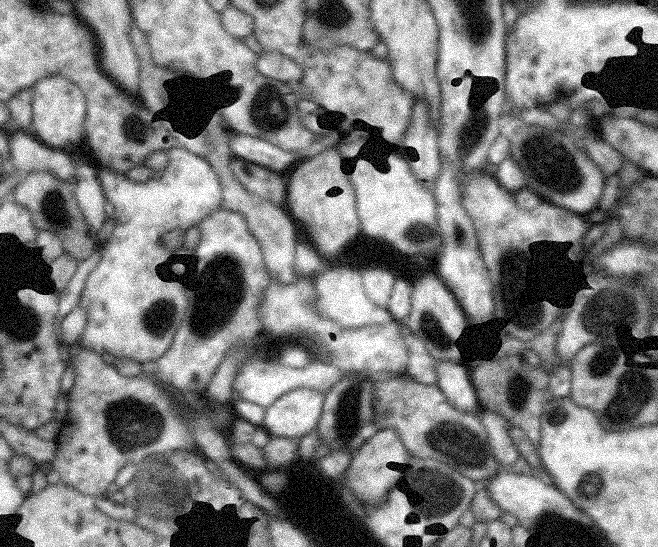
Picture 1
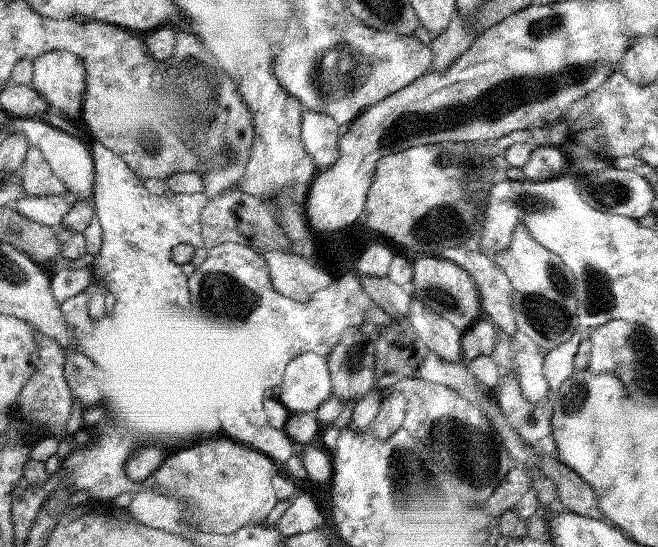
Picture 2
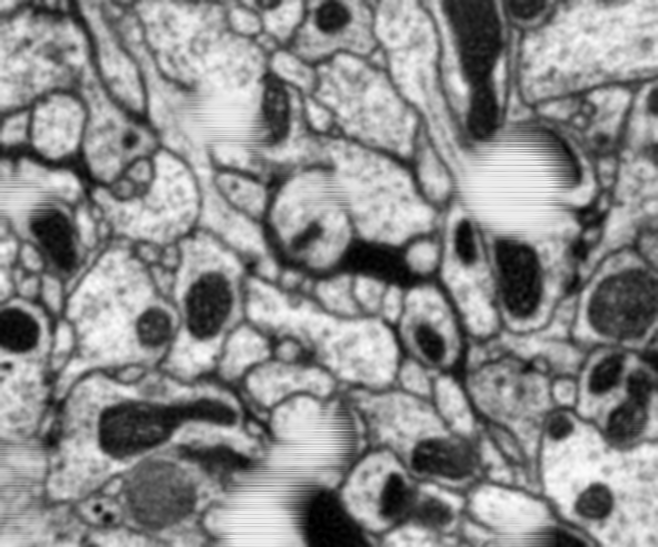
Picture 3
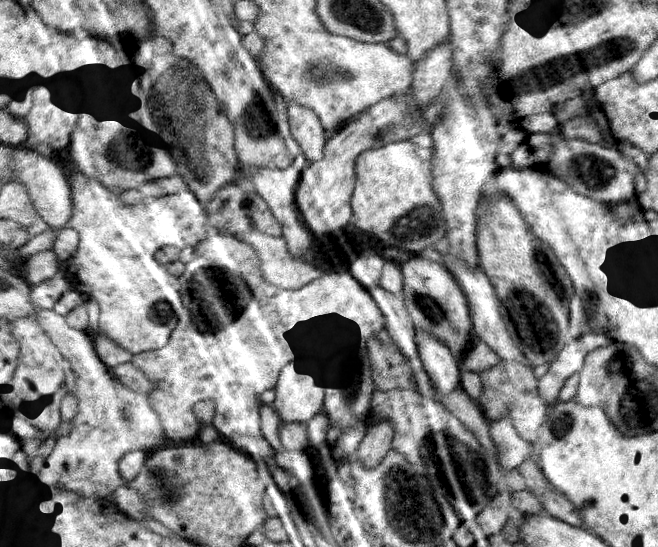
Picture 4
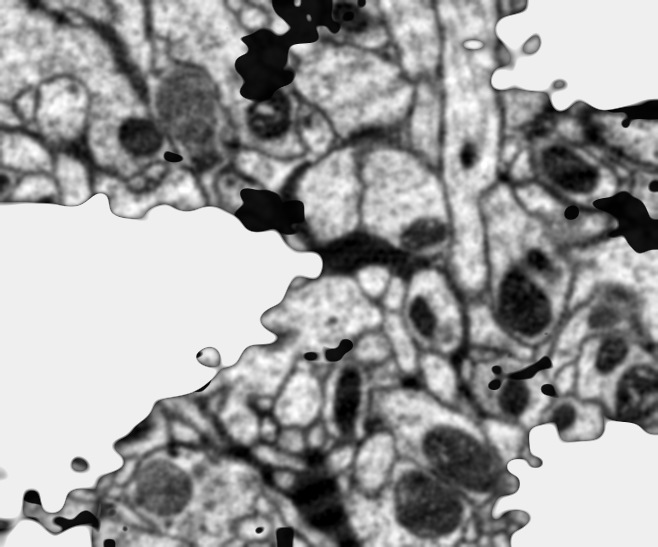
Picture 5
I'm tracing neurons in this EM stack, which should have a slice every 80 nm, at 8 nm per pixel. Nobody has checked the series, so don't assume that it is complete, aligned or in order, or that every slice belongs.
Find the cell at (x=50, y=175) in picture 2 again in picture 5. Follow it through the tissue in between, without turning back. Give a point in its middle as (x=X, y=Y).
(x=39, y=194)

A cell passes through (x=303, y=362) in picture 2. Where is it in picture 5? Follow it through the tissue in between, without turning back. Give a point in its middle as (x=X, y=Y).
(x=302, y=397)

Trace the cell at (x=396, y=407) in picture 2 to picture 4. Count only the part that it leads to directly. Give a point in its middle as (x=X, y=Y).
(x=377, y=442)

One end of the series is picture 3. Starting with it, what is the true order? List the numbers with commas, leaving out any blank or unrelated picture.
3, 1, 5, 4, 2

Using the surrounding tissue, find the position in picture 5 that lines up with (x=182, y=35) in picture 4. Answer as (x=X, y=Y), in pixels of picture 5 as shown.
(x=195, y=37)

